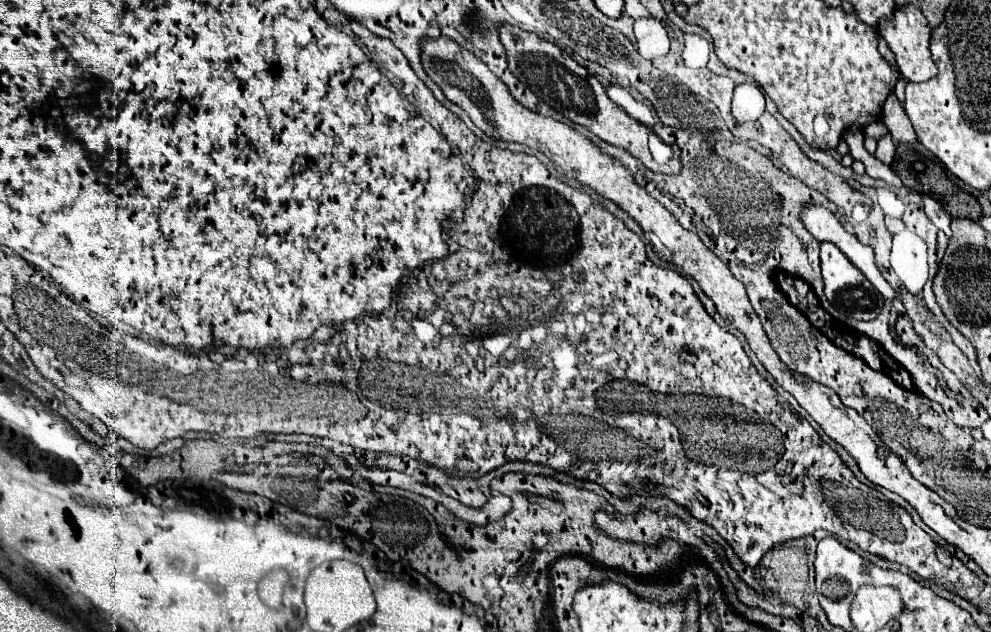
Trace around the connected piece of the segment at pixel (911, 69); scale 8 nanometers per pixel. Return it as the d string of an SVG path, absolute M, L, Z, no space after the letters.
M895 14L879 22L877 32L895 54L903 78L925 82L937 74L937 66L929 54L931 28L927 20L903 20L903 14Z

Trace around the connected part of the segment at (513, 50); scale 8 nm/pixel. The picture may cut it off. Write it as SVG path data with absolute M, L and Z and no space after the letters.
M503 24L499 28L501 42L507 50L509 68L521 82L529 82L529 88L545 100L555 110L563 112L571 122L585 126L603 142L627 150L635 156L643 166L659 174L679 174L681 172L681 150L677 145L669 145L657 136L645 124L633 120L623 108L619 108L599 84L599 80L587 72L585 66L577 64L569 54L565 54L559 46L539 38L537 34L525 32L517 26Z

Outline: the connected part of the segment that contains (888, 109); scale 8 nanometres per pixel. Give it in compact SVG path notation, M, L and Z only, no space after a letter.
M895 92L889 94L889 98L885 100L885 106L883 106L883 114L881 114L881 122L889 128L891 136L897 140L897 142L903 142L903 144L917 144L917 136L913 132L913 126L901 106L901 102L897 100Z

